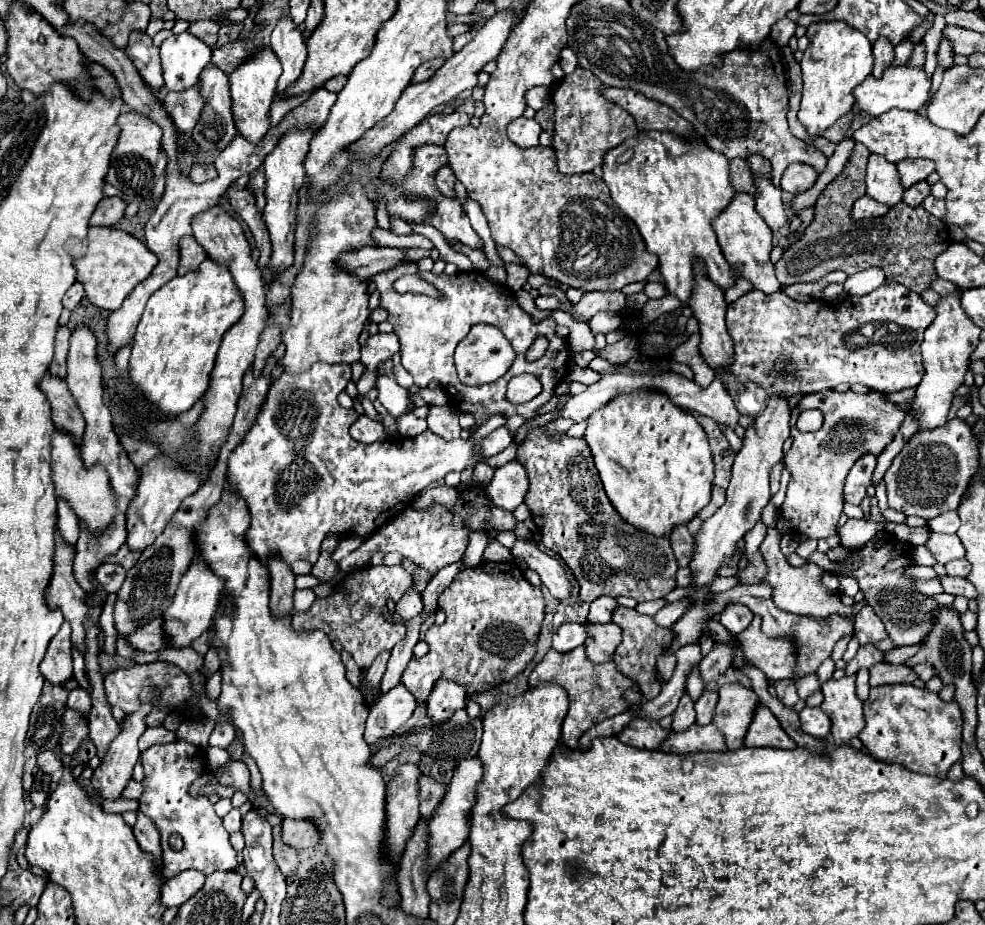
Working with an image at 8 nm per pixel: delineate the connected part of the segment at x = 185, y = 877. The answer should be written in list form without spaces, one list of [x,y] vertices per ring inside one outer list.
[[[185,870],[173,878],[165,878],[161,884],[161,904],[165,904],[165,908],[181,906],[203,886],[203,882],[205,876],[197,870]]]

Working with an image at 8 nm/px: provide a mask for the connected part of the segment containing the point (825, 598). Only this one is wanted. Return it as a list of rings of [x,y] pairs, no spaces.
[[[769,528],[767,536],[765,536],[763,544],[761,544],[761,554],[763,554],[765,564],[769,568],[763,584],[771,586],[771,590],[773,590],[771,600],[777,604],[777,608],[781,608],[785,612],[801,614],[801,616],[815,616],[815,618],[823,618],[823,616],[829,616],[833,612],[851,618],[867,605],[867,601],[864,599],[852,606],[843,606],[839,596],[835,596],[831,590],[827,590],[825,586],[819,584],[819,578],[821,578],[823,570],[817,564],[807,564],[803,568],[793,568],[779,550],[779,538],[781,538],[781,532],[777,528]]]

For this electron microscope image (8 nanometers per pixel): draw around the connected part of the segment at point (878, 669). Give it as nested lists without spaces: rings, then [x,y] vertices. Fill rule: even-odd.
[[[875,664],[869,670],[871,678],[869,684],[871,686],[881,686],[881,684],[911,684],[913,680],[917,680],[917,674],[907,668],[907,666],[895,666],[895,664]]]

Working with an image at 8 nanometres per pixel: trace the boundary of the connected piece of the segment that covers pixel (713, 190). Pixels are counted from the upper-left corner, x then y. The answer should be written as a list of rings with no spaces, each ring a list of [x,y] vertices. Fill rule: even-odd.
[[[655,130],[641,132],[635,138],[625,140],[605,156],[603,180],[611,190],[613,202],[621,208],[625,216],[629,216],[637,224],[637,230],[645,240],[645,250],[659,258],[657,270],[663,278],[667,294],[673,294],[679,298],[679,302],[689,304],[695,284],[697,260],[705,264],[707,278],[715,282],[721,290],[729,290],[735,284],[731,266],[723,258],[711,226],[713,220],[719,216],[719,212],[725,210],[725,204],[729,204],[731,198],[735,196],[735,188],[731,186],[729,180],[729,160],[725,156],[713,152],[707,144],[689,144],[671,132],[655,132]],[[629,142],[635,142],[631,158],[629,158]]]

